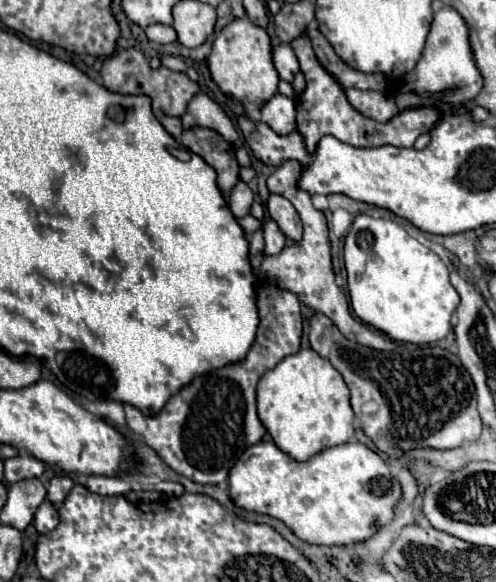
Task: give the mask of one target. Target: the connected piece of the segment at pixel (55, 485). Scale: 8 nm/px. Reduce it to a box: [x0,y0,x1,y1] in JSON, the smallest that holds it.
[47,475,75,507]

